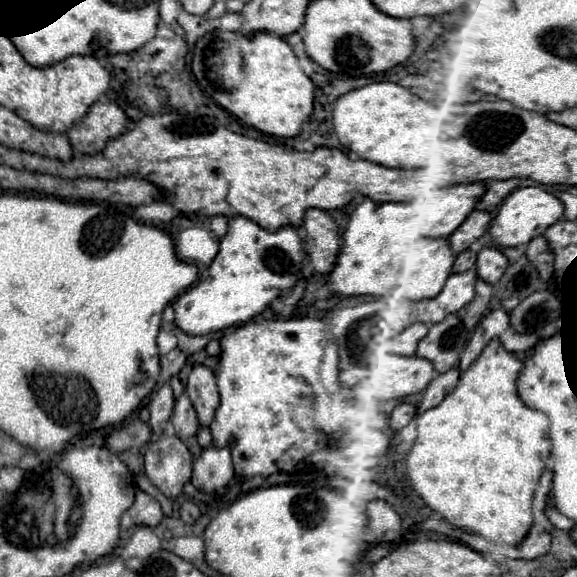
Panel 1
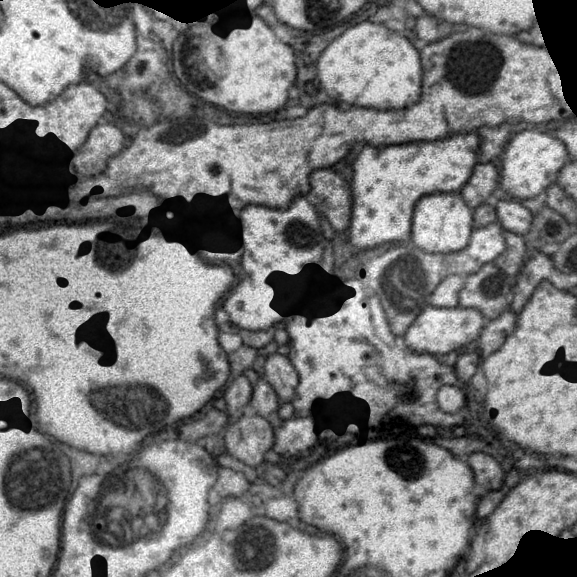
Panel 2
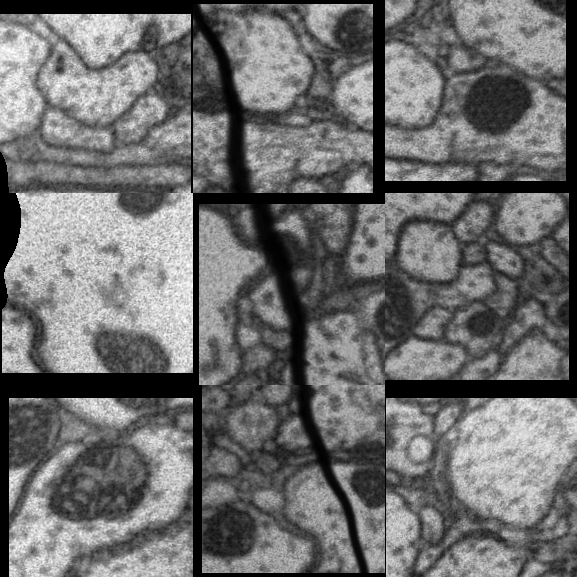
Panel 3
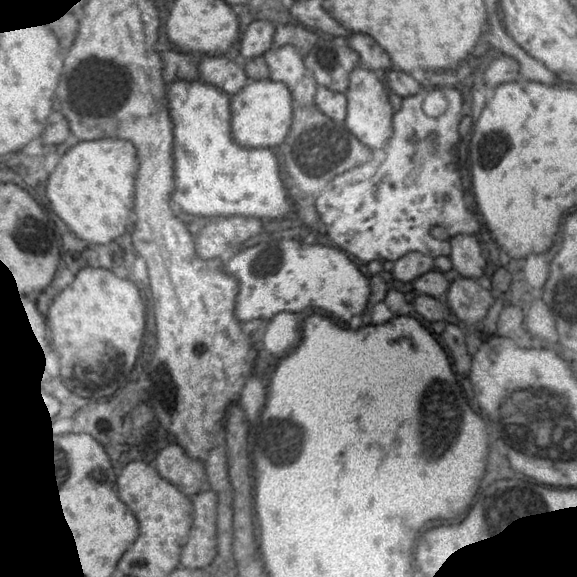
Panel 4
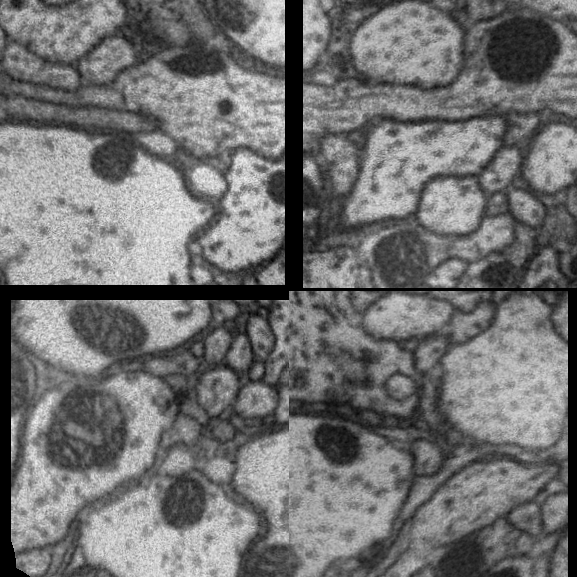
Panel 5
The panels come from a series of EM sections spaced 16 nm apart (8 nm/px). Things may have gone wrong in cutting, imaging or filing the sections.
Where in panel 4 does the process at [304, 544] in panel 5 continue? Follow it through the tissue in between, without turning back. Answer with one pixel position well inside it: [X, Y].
[539, 150]

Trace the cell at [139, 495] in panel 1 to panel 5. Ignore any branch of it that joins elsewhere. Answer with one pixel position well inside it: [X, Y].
[185, 431]

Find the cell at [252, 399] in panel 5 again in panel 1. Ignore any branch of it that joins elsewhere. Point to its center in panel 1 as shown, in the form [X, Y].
[212, 470]

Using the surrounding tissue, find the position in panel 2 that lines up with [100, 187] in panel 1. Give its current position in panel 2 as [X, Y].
[106, 204]

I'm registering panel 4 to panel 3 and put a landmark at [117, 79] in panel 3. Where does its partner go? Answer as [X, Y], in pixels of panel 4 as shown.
[145, 502]

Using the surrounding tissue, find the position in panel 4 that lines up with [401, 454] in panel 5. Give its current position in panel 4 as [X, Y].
[498, 93]

